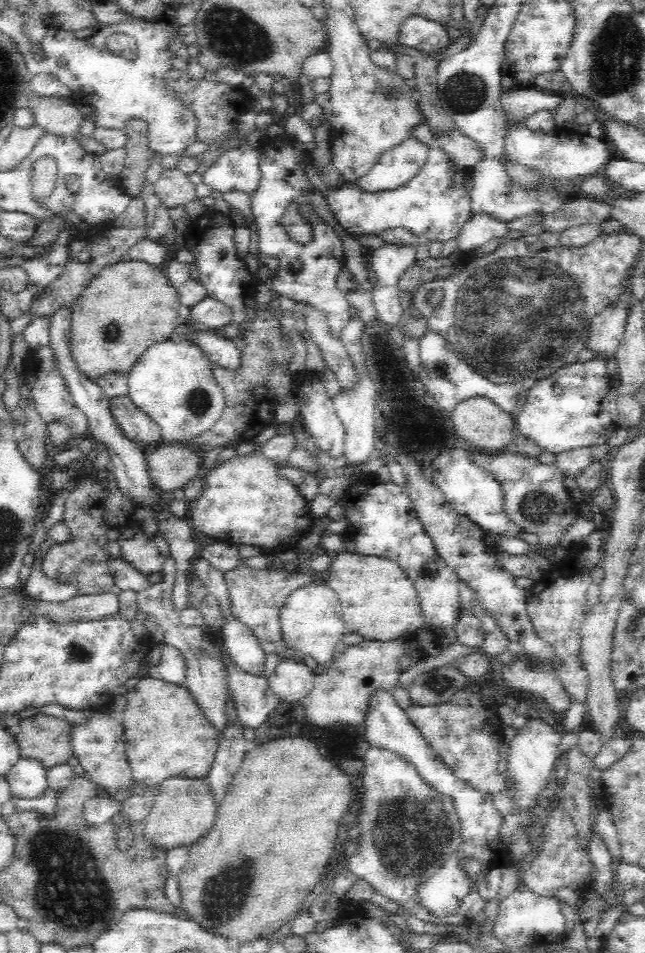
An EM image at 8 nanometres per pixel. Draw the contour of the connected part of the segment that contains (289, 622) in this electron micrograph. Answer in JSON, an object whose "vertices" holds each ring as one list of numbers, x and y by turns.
{"vertices":[[310,584,292,592,282,612,280,624,282,636,288,646,297,650,317,669,333,657,335,648,345,635,345,628,339,611,340,603,335,592,327,584]]}

